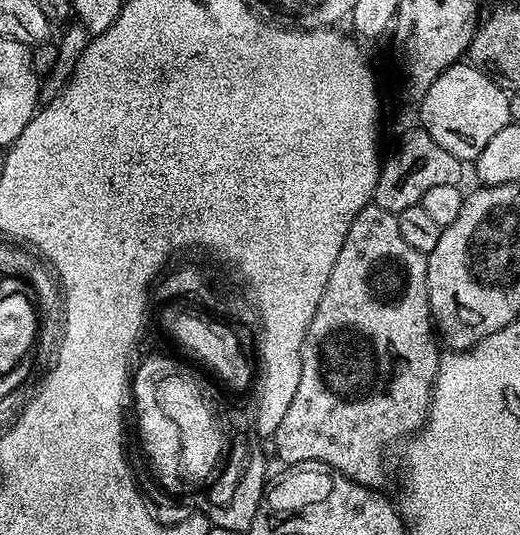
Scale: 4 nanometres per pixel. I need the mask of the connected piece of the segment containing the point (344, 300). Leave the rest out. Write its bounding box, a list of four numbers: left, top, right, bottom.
[271,205,442,488]

